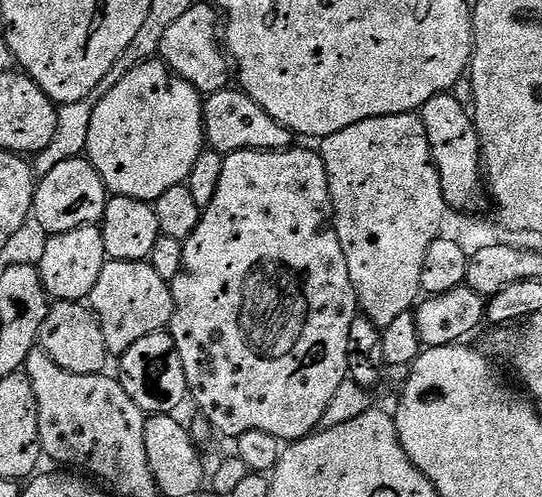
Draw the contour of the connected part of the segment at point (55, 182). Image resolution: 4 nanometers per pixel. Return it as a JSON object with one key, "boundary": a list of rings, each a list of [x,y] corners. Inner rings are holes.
{"boundary":[[[88,159],[61,160],[49,173],[38,179],[35,198],[33,199],[32,219],[37,220],[45,234],[54,236],[67,230],[75,230],[88,224],[100,225],[105,217],[105,207],[110,193],[105,187],[103,178],[93,169]]]}

